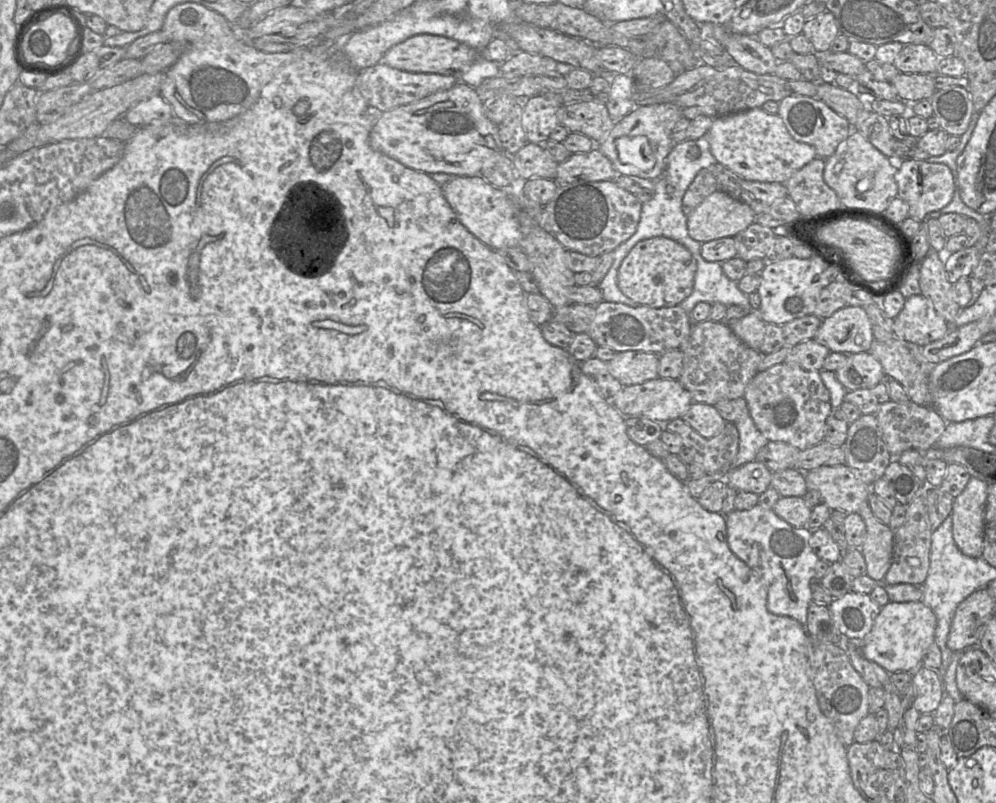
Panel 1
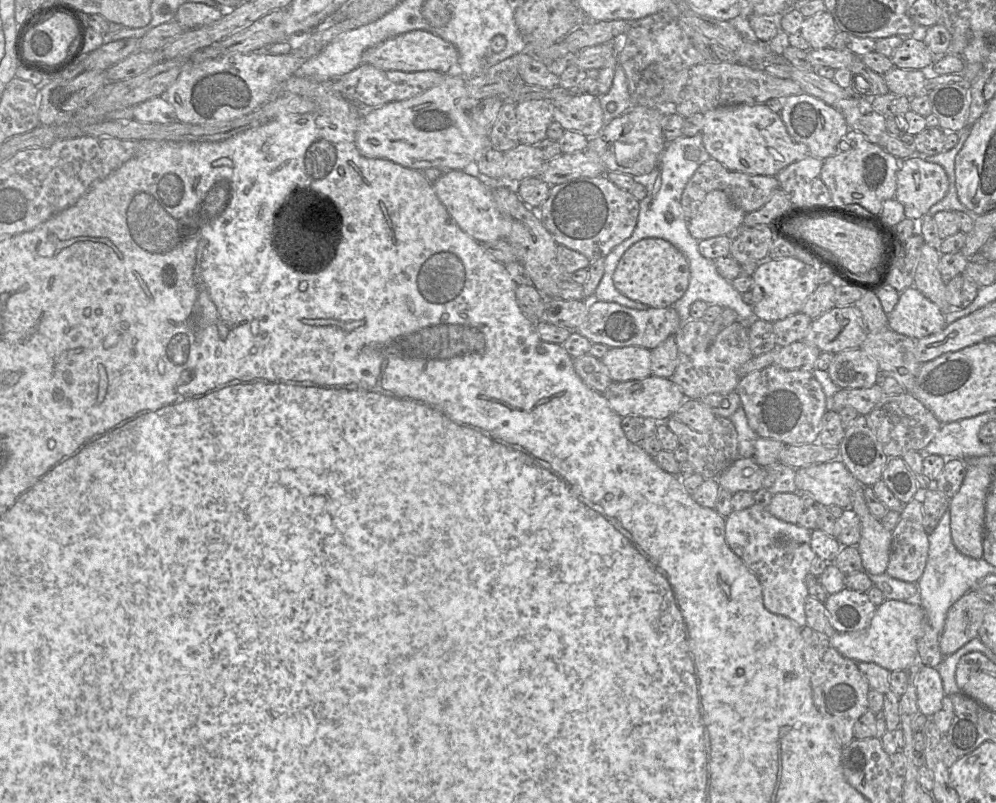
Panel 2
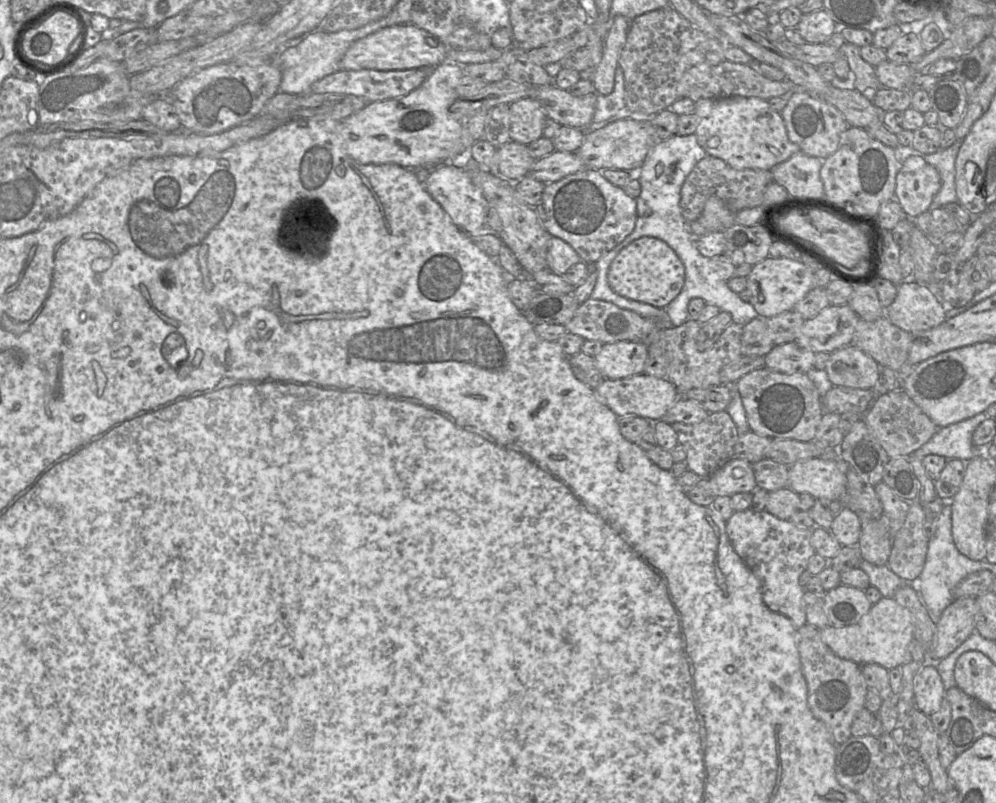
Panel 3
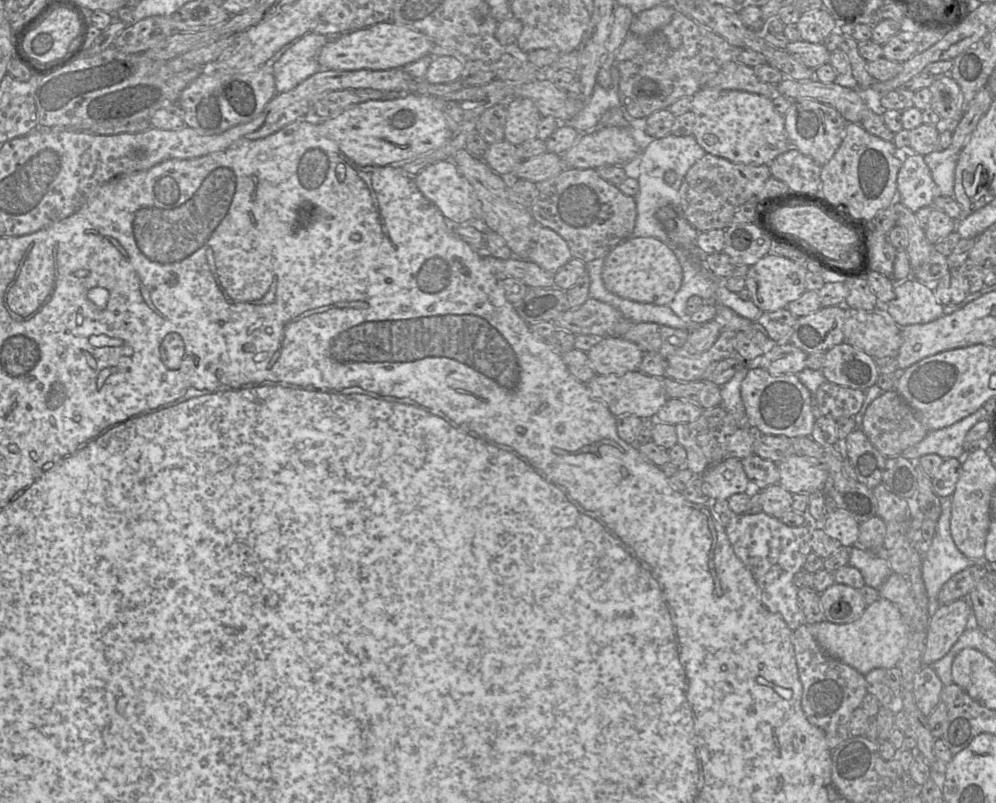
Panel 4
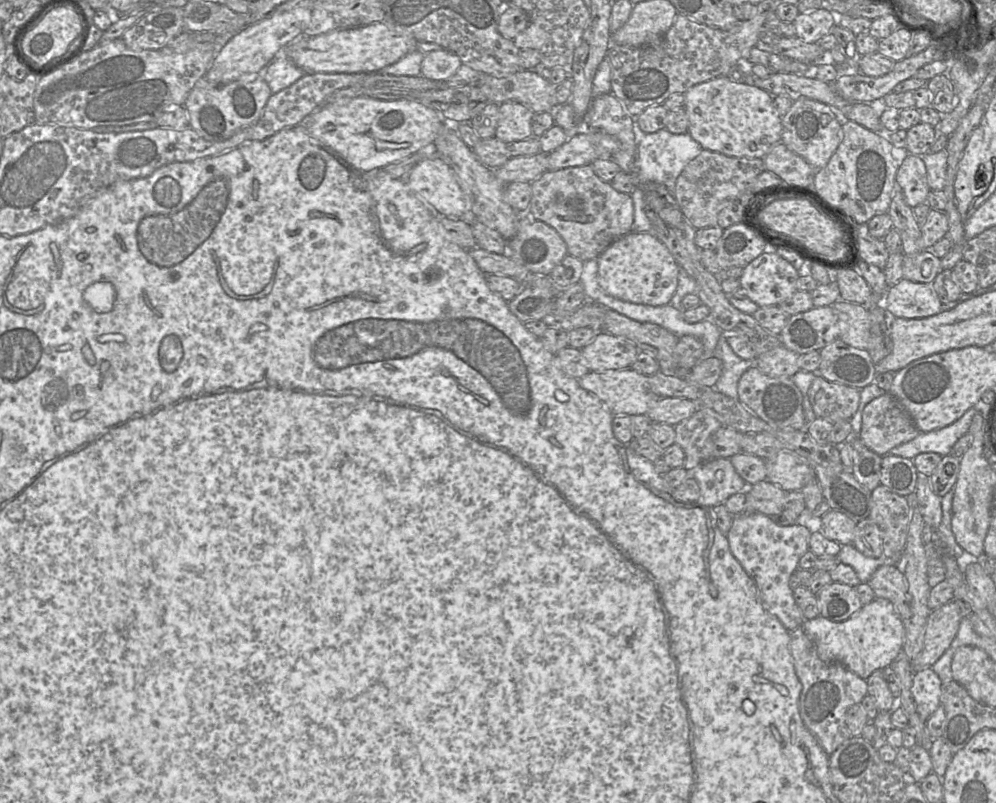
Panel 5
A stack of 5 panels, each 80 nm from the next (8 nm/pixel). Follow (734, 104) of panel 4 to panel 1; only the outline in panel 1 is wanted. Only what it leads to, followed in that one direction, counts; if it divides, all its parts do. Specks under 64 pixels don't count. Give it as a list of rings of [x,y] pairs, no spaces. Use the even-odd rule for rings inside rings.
[[[761,107],[713,118],[709,133],[710,151],[716,161],[745,180],[785,183],[797,170],[817,157],[813,146],[796,141],[778,114],[769,114]]]

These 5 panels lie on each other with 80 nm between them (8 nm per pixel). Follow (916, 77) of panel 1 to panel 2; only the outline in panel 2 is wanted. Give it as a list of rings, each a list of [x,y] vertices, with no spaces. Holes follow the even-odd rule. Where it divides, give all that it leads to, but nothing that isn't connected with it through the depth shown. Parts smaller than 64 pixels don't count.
[[[893,67],[883,76],[883,78],[887,87],[889,88],[889,91],[895,94],[912,98],[924,93],[929,93],[924,91],[925,80],[927,79],[927,71]]]

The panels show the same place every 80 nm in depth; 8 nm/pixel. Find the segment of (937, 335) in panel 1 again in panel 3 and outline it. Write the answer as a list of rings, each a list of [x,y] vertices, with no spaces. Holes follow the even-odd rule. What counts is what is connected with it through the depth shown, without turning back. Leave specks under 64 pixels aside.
[[[902,282],[897,295],[885,309],[886,318],[909,333],[932,329],[946,319],[946,305],[935,290],[917,282]]]

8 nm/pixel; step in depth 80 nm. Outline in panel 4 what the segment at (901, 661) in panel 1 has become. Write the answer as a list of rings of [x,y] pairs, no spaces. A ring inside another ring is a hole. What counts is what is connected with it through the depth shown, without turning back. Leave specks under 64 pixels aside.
[[[883,598],[868,605],[861,617],[851,623],[836,624],[824,620],[809,624],[809,629],[829,656],[853,667],[864,676],[875,668],[888,670],[896,667],[909,640],[909,628],[898,607]]]

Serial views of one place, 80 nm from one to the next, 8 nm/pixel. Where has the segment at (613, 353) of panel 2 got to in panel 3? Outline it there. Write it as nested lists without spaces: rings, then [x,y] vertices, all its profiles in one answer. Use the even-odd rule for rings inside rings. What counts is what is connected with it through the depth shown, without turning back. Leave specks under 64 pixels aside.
[[[644,342],[605,343],[594,361],[604,379],[621,379],[644,373],[648,347]]]

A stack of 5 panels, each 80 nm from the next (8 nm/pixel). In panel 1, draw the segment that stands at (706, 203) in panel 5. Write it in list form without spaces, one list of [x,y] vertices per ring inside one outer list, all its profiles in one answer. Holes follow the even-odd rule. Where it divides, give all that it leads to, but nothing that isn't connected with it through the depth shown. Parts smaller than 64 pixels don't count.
[[[716,162],[701,169],[687,188],[682,199],[683,213],[686,216],[689,215],[707,196],[716,191],[725,192],[733,198],[746,203],[756,216],[768,211],[774,204],[788,196],[787,188],[783,183],[745,180]]]

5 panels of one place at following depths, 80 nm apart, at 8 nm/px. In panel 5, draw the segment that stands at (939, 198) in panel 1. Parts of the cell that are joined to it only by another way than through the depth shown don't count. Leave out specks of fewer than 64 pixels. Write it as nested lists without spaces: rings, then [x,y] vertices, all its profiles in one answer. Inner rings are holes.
[[[909,154],[903,160],[896,174],[896,185],[911,208],[926,202],[930,188],[922,156]]]

